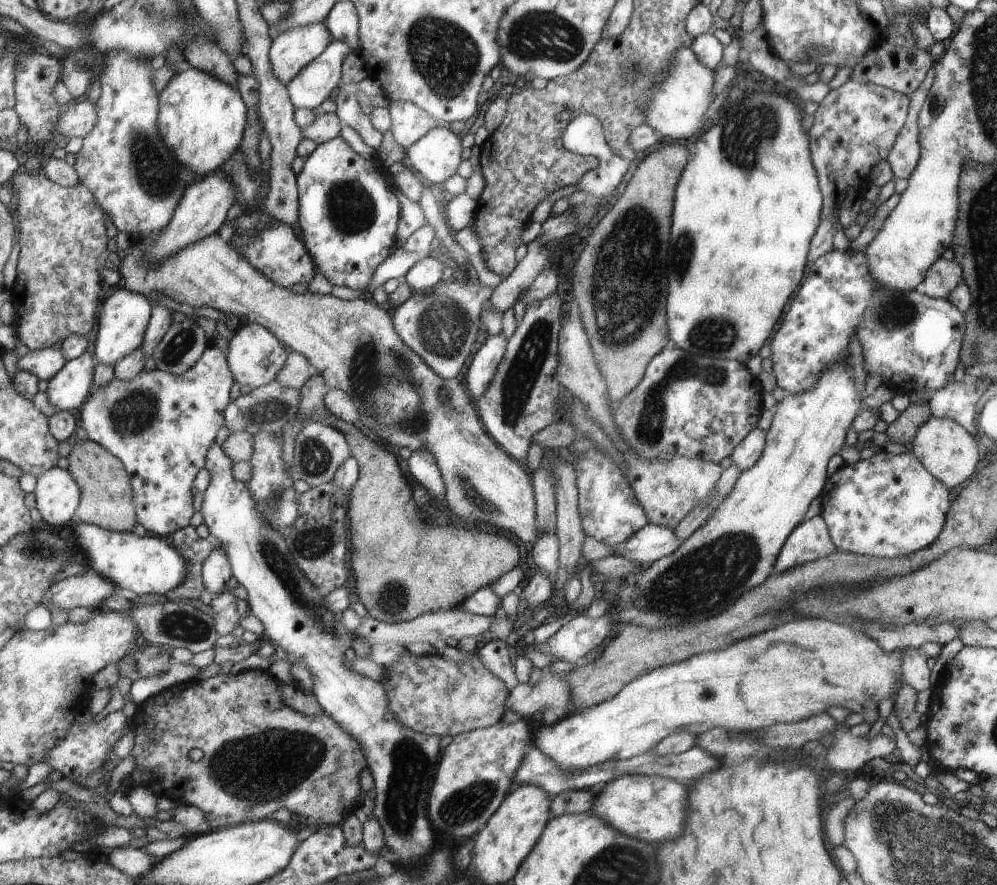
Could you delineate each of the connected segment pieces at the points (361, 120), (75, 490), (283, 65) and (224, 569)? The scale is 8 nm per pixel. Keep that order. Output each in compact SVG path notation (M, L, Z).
M341 86L334 99L338 106L336 114L344 125L351 126L360 133L363 141L378 150L383 141L383 134L374 128L369 116L364 112L362 104L358 102L352 87Z
M54 467L39 477L36 497L43 523L60 525L74 520L83 501L83 490L69 468Z
M325 21L296 27L273 38L269 57L271 72L283 85L306 68L333 42Z
M219 546L203 560L203 581L213 597L218 596L224 585L233 576L232 564L225 550Z

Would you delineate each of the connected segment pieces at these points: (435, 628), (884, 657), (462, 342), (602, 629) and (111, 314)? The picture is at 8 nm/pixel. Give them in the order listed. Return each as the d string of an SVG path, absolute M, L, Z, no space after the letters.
M440 609L436 612L424 613L417 616L415 619L409 621L402 621L399 623L385 623L372 618L369 614L360 618L360 625L354 630L354 634L360 637L368 644L376 643L403 643L408 642L429 642L436 648L446 638L456 638L460 641L464 636L480 637L486 630L489 630L492 617L485 617L484 615L468 614L462 609L450 609L445 611Z
M802 618L796 621L784 623L778 627L762 631L757 635L736 641L728 648L721 651L706 651L704 653L694 654L689 659L666 665L665 667L657 668L648 674L634 679L632 682L626 684L620 692L612 699L602 701L595 704L593 707L570 712L570 714L558 718L556 723L551 725L544 725L536 729L534 735L534 744L538 747L548 758L557 762L563 771L584 770L588 767L593 767L597 764L605 763L606 760L621 760L625 761L636 755L645 753L648 750L654 750L657 743L665 739L668 735L672 735L676 731L690 731L691 733L700 734L716 727L722 727L732 730L758 730L758 728L766 728L773 724L795 723L804 719L809 719L811 716L826 713L828 708L832 706L844 706L845 702L854 700L865 705L869 701L880 703L884 698L891 698L894 700L898 690L906 684L901 678L902 655L894 649L893 651L886 652L881 647L877 640L871 639L862 631L849 627L848 625L839 625L829 621L828 619L818 618Z
M440 280L431 294L416 291L406 302L391 310L401 339L442 378L456 379L472 352L472 340L476 340L478 334L482 304L492 296L495 287L474 280L450 283Z
M583 612L563 624L544 643L534 642L532 646L557 660L576 663L578 658L588 654L593 648L598 648L604 638L611 634L614 615L612 612L605 613L598 619L592 619Z
M120 286L108 299L100 312L99 332L95 346L95 354L102 363L112 365L116 368L125 356L140 348L144 342L145 332L148 330L149 320L152 318L153 304L147 296L130 291Z

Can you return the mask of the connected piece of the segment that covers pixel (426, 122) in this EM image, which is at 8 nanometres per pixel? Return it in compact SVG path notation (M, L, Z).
M394 101L388 108L394 140L405 149L440 124L429 112L410 101Z

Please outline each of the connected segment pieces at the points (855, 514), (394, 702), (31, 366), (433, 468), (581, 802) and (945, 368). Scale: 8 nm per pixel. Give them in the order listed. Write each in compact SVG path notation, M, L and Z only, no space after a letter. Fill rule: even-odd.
M879 451L871 458L860 459L854 464L844 462L825 484L821 499L821 515L829 525L838 550L880 558L910 555L928 547L941 534L950 508L948 487L918 460L914 451L903 454Z
M405 652L384 670L382 684L388 692L389 709L398 721L419 733L456 736L492 726L503 718L508 688L482 664L478 653L467 652L467 660L458 663L438 654L416 656Z
M60 344L29 352L20 358L18 368L36 373L41 379L47 379L50 382L69 362Z
M424 448L412 451L405 466L421 486L424 486L432 494L432 498L442 502L446 490L444 490L444 482L440 476L441 468L433 452Z
M594 785L590 789L566 789L552 796L552 815L588 813L600 792L601 786Z
M834 249L820 259L811 262L810 272L803 280L802 288L790 304L785 320L774 334L770 357L777 386L793 395L809 391L820 380L822 373L835 363L849 357L848 344L852 336L858 336L863 348L864 370L867 374L882 377L882 385L897 393L912 394L926 390L929 394L942 390L950 381L961 362L961 344L965 338L965 313L948 298L929 297L916 288L900 291L879 287L869 268L865 250L839 251Z

